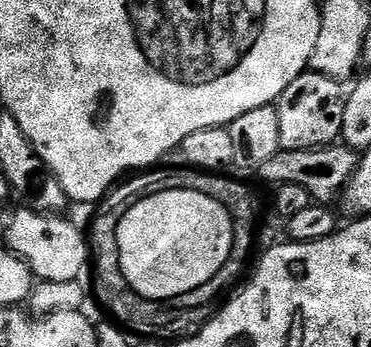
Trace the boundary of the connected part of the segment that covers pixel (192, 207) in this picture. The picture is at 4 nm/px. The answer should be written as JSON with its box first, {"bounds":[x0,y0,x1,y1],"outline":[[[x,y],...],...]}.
{"bounds":[117,190,235,302],"outline":[[[165,190],[164,192],[148,192],[146,196],[141,197],[138,202],[125,214],[125,218],[121,218],[121,226],[117,226],[117,246],[121,250],[121,270],[125,274],[125,278],[129,282],[129,286],[133,286],[133,290],[137,294],[141,294],[150,300],[158,300],[160,302],[170,302],[179,294],[186,294],[195,291],[199,287],[209,282],[214,275],[217,274],[226,260],[230,256],[231,247],[234,244],[235,223],[231,220],[229,210],[225,210],[225,206],[221,206],[221,202],[217,202],[213,198],[209,198],[209,194],[201,194],[197,190]]]}

